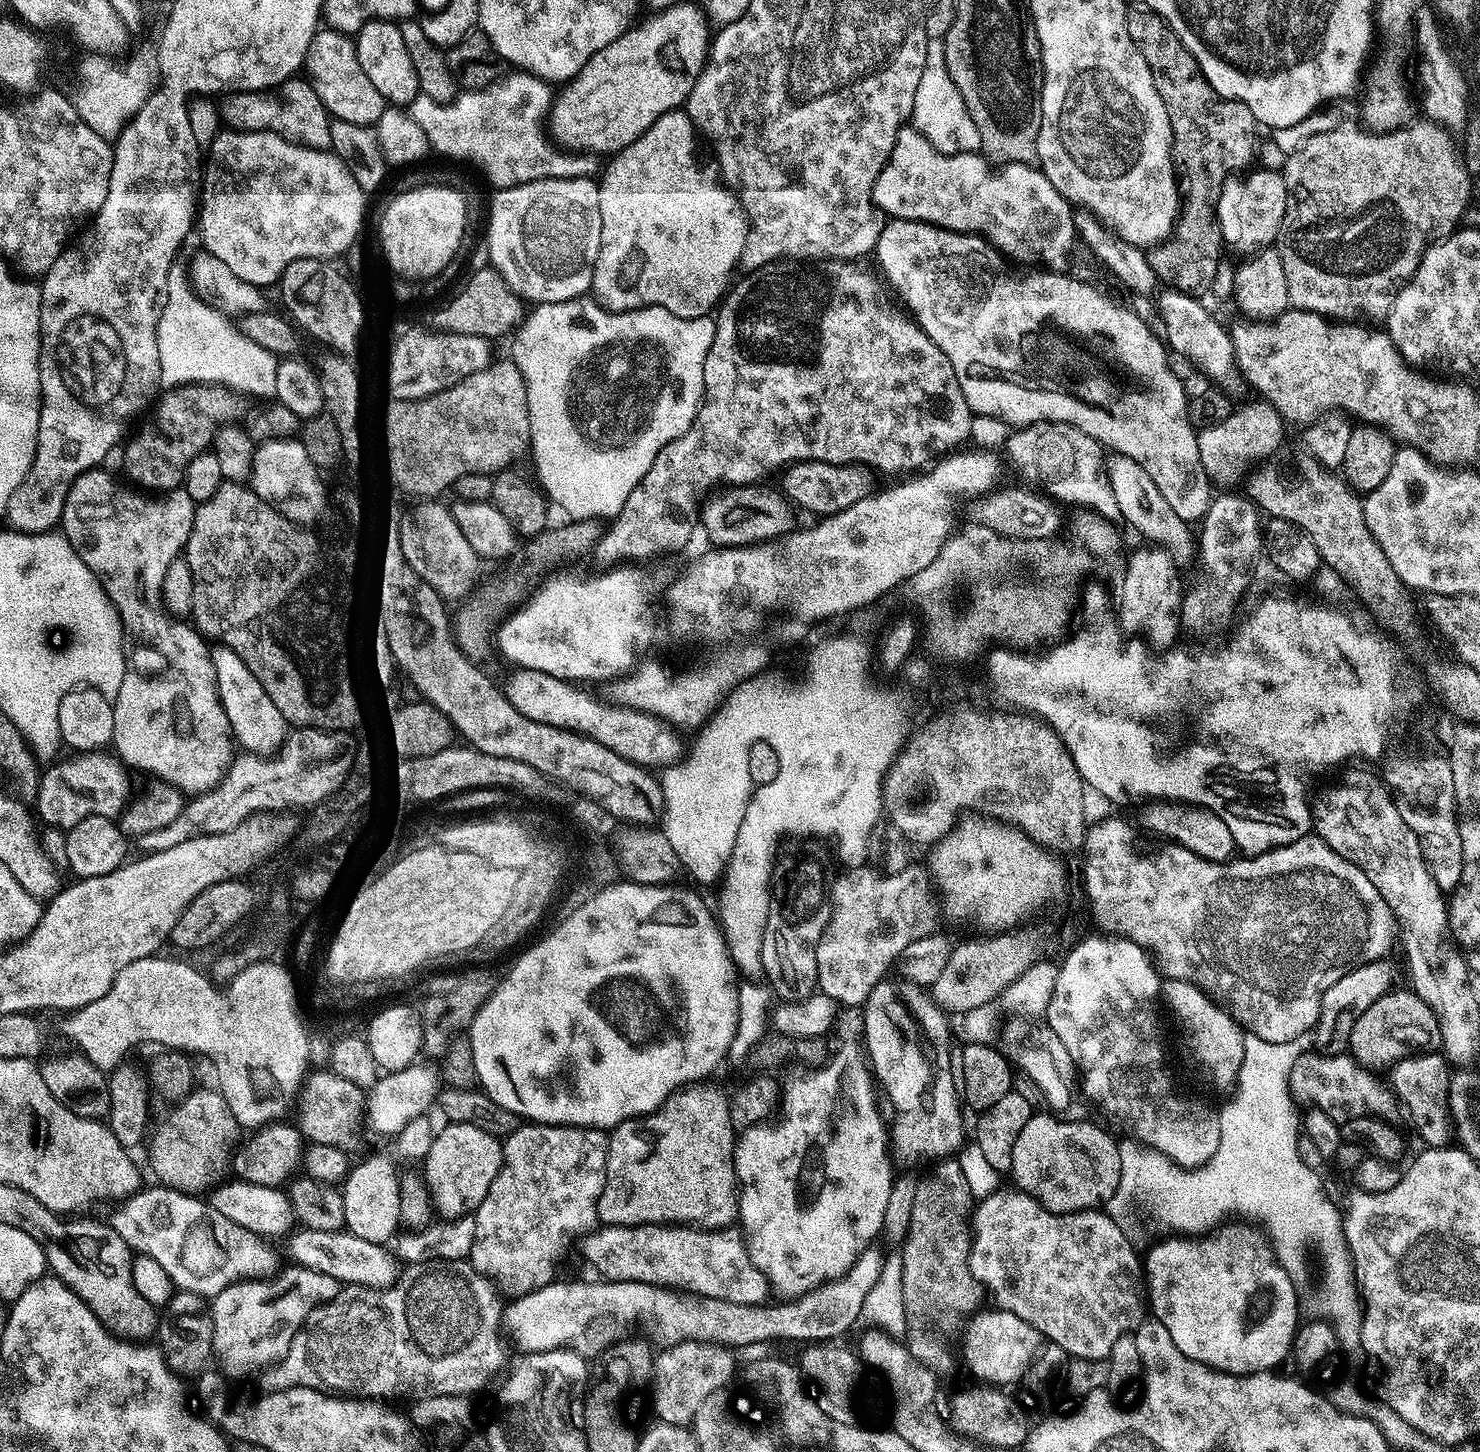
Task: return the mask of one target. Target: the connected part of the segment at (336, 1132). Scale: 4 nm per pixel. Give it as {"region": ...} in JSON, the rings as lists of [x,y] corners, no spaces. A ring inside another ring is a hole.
{"region":[[[312,1070],[300,1085],[294,1113],[296,1112],[295,1119],[298,1121],[301,1137],[305,1141],[347,1149],[348,1143],[352,1140],[352,1131],[362,1124],[362,1113],[365,1108],[365,1097],[361,1088],[354,1082],[338,1078],[338,1074],[331,1070]]]}

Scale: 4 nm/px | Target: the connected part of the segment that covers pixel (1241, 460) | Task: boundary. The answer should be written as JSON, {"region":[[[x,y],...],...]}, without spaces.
{"region":[[[1263,398],[1252,399],[1256,400],[1242,405],[1241,408],[1240,405],[1233,407],[1226,422],[1199,429],[1198,454],[1202,454],[1202,466],[1209,481],[1228,480],[1240,471],[1243,473],[1249,466],[1264,460],[1285,443],[1286,421],[1280,417],[1278,410],[1274,410],[1274,406]]]}

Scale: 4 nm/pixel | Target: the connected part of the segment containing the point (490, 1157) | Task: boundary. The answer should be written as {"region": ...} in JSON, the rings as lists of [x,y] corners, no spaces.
{"region":[[[451,1122],[443,1126],[445,1128],[430,1140],[431,1148],[423,1159],[422,1172],[432,1190],[435,1211],[445,1220],[454,1220],[475,1213],[486,1198],[490,1186],[504,1167],[504,1146],[501,1137],[478,1126]]]}

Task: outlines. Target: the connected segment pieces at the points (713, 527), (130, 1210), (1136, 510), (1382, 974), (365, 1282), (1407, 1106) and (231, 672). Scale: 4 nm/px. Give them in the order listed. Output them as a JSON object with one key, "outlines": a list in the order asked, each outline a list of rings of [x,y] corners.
{"outlines":[[[[734,484],[721,487],[707,497],[708,501],[698,508],[698,524],[713,540],[713,545],[721,548],[747,548],[766,544],[774,538],[787,535],[790,526],[791,505],[787,497],[777,489],[770,489],[765,484]]],[[[153,1184],[125,1197],[108,1220],[137,1255],[150,1256],[170,1275],[172,1285],[196,1296],[211,1298],[239,1280],[257,1279],[276,1267],[273,1252],[256,1232],[223,1217],[205,1199],[181,1189]]],[[[1109,451],[1103,457],[1104,474],[1110,484],[1110,490],[1114,492],[1114,502],[1118,502],[1120,520],[1128,523],[1136,532],[1145,536],[1145,541],[1164,547],[1174,558],[1193,555],[1194,536],[1188,533],[1189,525],[1174,510],[1170,510],[1170,502],[1162,498],[1158,486],[1154,486],[1154,478],[1134,462],[1134,458],[1126,458],[1126,454],[1118,454]]],[[[1381,958],[1358,966],[1354,970],[1350,970],[1350,974],[1338,978],[1338,982],[1334,982],[1334,986],[1330,986],[1330,990],[1326,990],[1320,1007],[1320,1021],[1314,1029],[1315,1047],[1321,1053],[1343,1053],[1347,1049],[1348,1039],[1360,1015],[1366,1010],[1370,1010],[1370,1006],[1374,1006],[1374,1002],[1378,1002],[1378,998],[1387,996],[1389,992],[1393,991],[1395,984],[1392,983],[1396,980],[1396,968],[1390,961],[1391,959]]],[[[301,1227],[287,1237],[291,1263],[301,1268],[318,1270],[318,1274],[330,1274],[330,1278],[339,1280],[341,1285],[361,1284],[367,1288],[388,1288],[397,1283],[402,1271],[397,1257],[383,1244],[366,1242],[347,1230],[327,1232]]],[[[1438,1052],[1412,1054],[1399,1060],[1391,1067],[1390,1090],[1398,1112],[1404,1116],[1407,1124],[1429,1148],[1443,1148],[1451,1139],[1451,1119],[1447,1113],[1448,1088],[1451,1080],[1447,1059]]],[[[216,646],[210,652],[211,670],[216,680],[216,692],[220,696],[220,705],[224,707],[224,713],[228,719],[228,725],[232,728],[235,743],[240,744],[248,754],[273,753],[284,741],[286,735],[286,721],[282,714],[278,714],[278,708],[256,678],[250,674],[250,670],[234,650],[223,646]]]]}

